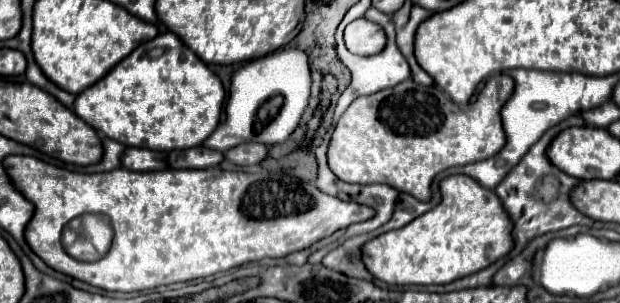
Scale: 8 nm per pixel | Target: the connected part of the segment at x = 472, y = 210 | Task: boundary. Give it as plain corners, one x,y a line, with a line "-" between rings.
452,175
440,181
440,195
442,201
434,209
396,231
388,231
370,239
362,247
362,261
374,279
380,279
388,285
446,285
488,267
512,249
512,225
494,191
480,187
466,175

